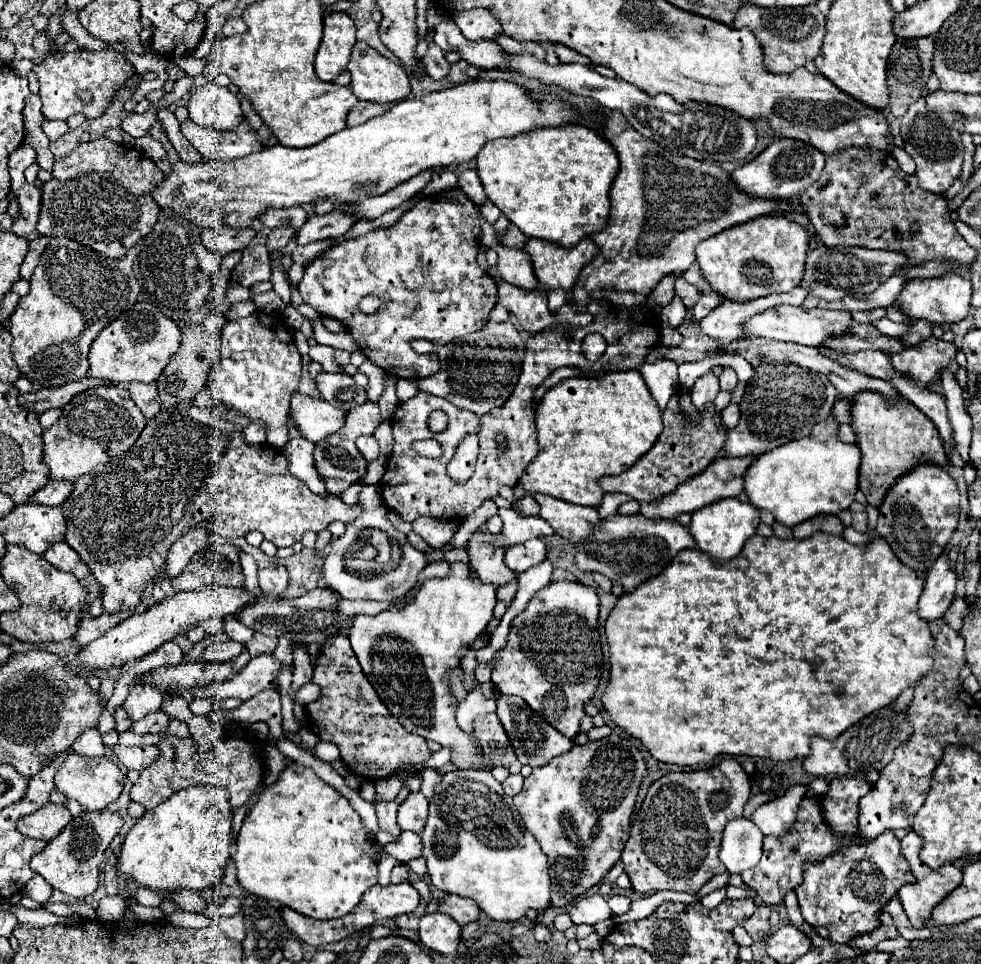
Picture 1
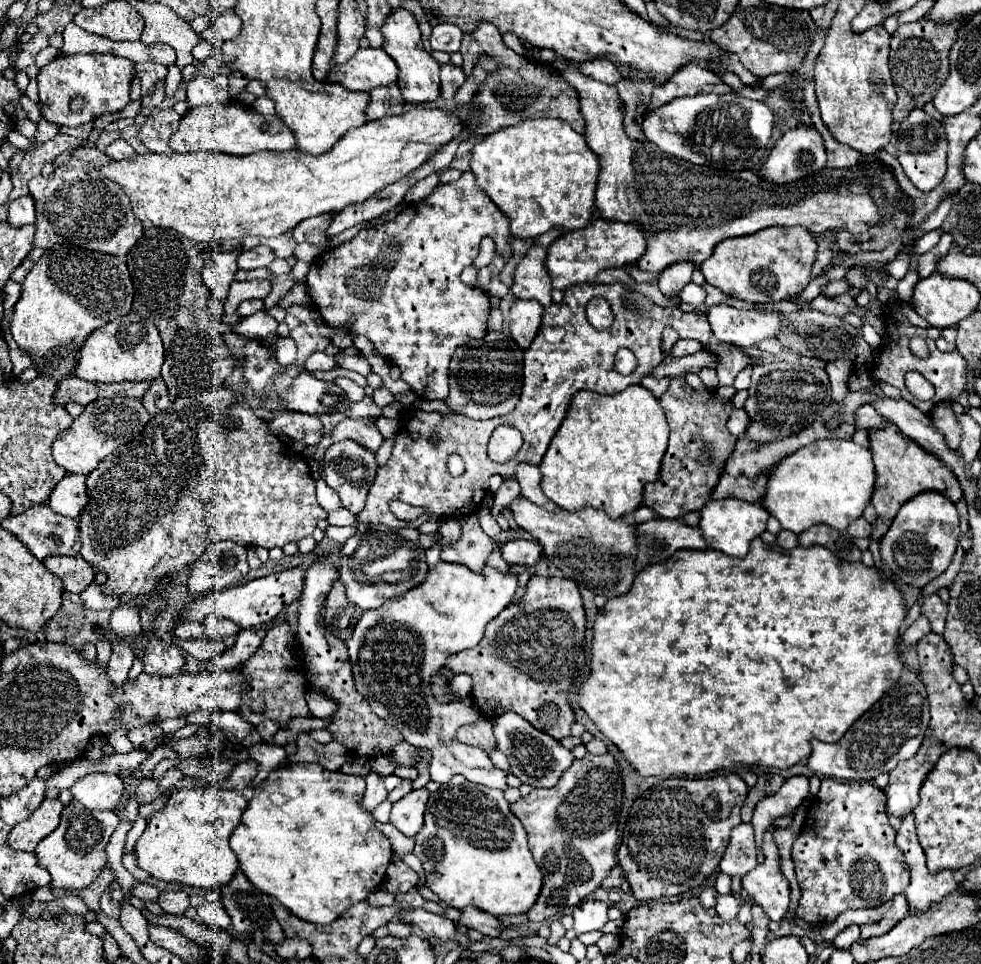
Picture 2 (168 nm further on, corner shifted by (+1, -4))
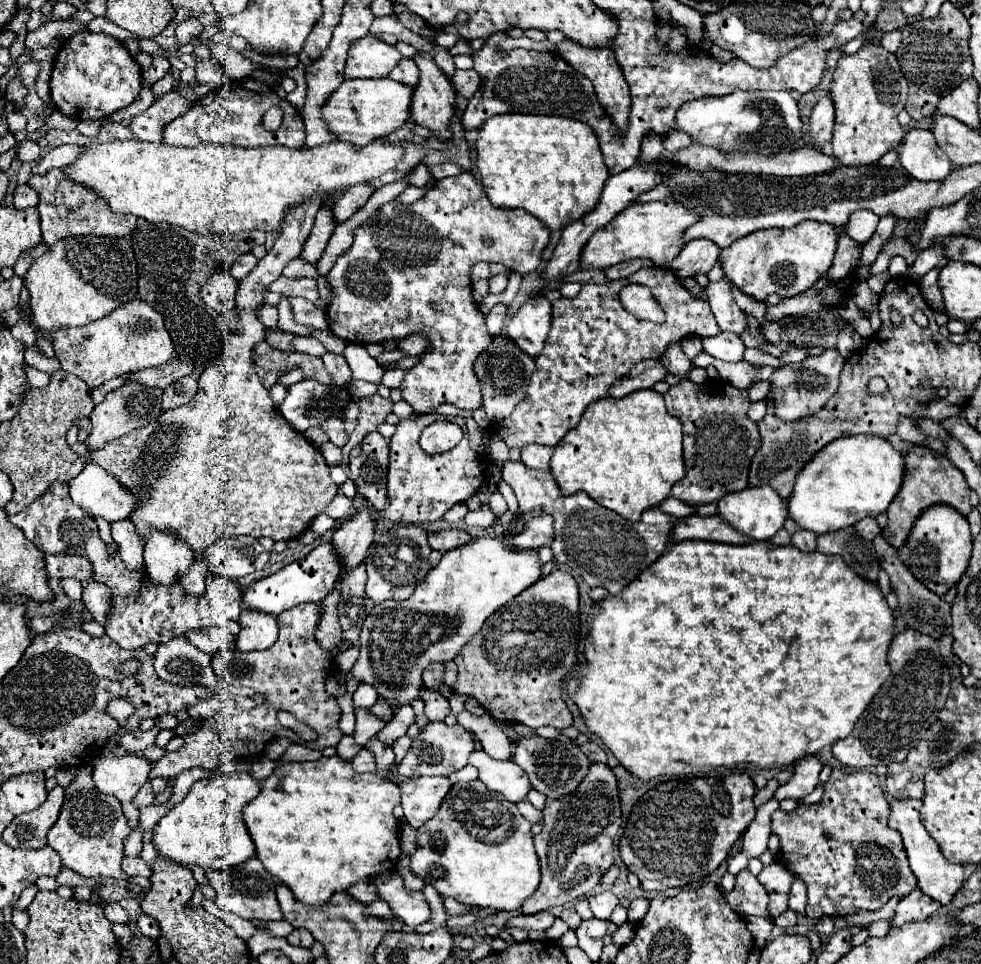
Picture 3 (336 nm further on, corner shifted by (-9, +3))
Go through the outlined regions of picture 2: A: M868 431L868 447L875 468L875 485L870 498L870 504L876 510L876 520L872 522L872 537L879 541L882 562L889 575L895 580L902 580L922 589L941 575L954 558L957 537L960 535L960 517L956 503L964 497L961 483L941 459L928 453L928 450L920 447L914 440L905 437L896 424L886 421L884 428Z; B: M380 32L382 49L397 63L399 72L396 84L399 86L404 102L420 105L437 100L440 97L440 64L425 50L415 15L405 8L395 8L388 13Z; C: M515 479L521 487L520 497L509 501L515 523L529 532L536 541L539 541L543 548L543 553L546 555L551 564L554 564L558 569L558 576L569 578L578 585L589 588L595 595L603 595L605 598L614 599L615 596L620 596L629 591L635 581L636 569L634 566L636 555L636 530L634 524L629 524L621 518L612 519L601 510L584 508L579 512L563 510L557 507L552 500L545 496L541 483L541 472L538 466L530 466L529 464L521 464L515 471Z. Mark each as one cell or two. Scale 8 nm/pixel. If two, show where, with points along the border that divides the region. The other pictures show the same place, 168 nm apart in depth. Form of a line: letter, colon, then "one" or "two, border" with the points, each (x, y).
A: two, border (956, 502), (940, 491), (920, 491), (911, 496), (899, 508), (879, 541)
B: one
C: two, border (520, 497), (526, 497), (536, 505), (548, 509), (558, 508)

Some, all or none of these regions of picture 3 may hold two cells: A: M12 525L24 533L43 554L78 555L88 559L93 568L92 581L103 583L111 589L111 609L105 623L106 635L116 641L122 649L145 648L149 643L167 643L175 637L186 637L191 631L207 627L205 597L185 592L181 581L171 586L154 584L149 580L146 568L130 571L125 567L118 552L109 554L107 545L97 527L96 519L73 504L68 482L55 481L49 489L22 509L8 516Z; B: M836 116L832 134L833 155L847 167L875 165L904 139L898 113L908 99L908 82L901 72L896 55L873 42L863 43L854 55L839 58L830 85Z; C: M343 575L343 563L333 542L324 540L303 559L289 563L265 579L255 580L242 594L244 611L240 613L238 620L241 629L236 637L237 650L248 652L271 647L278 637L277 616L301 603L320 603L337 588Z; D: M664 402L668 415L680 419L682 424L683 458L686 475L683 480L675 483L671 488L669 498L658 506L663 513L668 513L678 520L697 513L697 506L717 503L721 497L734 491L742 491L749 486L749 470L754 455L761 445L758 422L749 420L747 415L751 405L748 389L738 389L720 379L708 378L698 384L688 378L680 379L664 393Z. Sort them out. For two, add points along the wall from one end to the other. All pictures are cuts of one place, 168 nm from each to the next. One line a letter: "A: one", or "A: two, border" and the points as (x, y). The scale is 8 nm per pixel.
A: one
B: one
C: two, border (244, 608), (264, 611), (276, 616)
D: two, border (670, 496), (683, 501), (696, 506)

